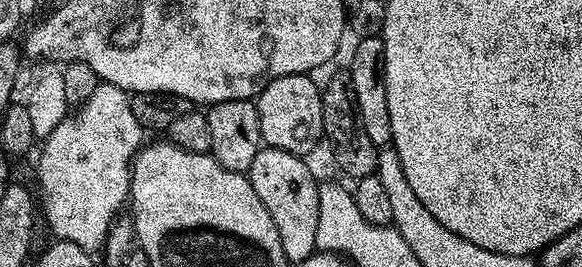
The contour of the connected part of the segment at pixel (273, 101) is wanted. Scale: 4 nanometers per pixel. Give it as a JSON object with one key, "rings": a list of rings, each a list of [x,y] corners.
{"rings":[[[310,74],[305,75],[286,75],[285,77],[277,77],[273,81],[269,81],[269,85],[265,85],[263,90],[259,92],[254,100],[257,109],[257,117],[261,125],[261,137],[263,143],[268,147],[276,147],[277,149],[285,149],[289,153],[300,157],[310,156],[310,151],[314,149],[323,139],[323,114],[321,113],[321,105],[323,104],[323,92],[320,84],[314,83]]]}

